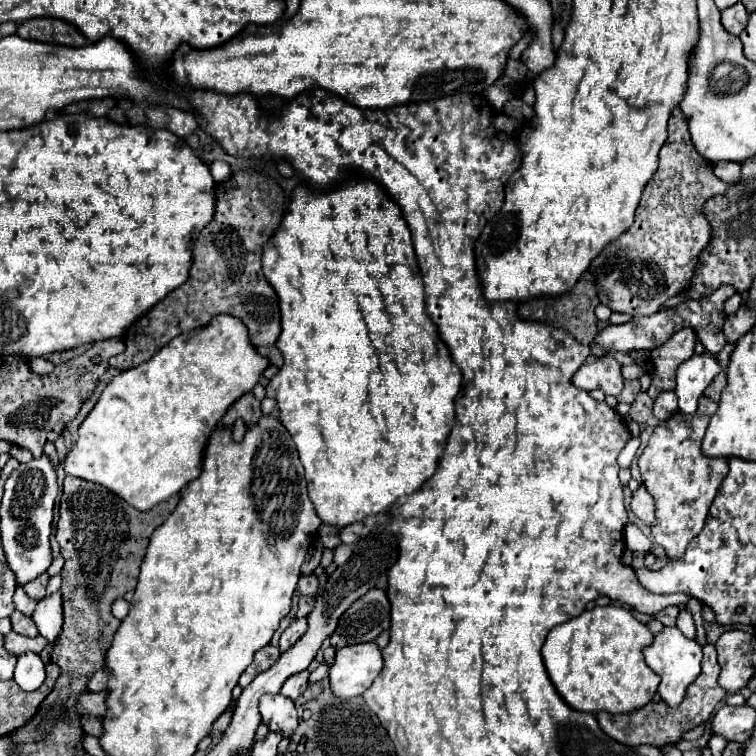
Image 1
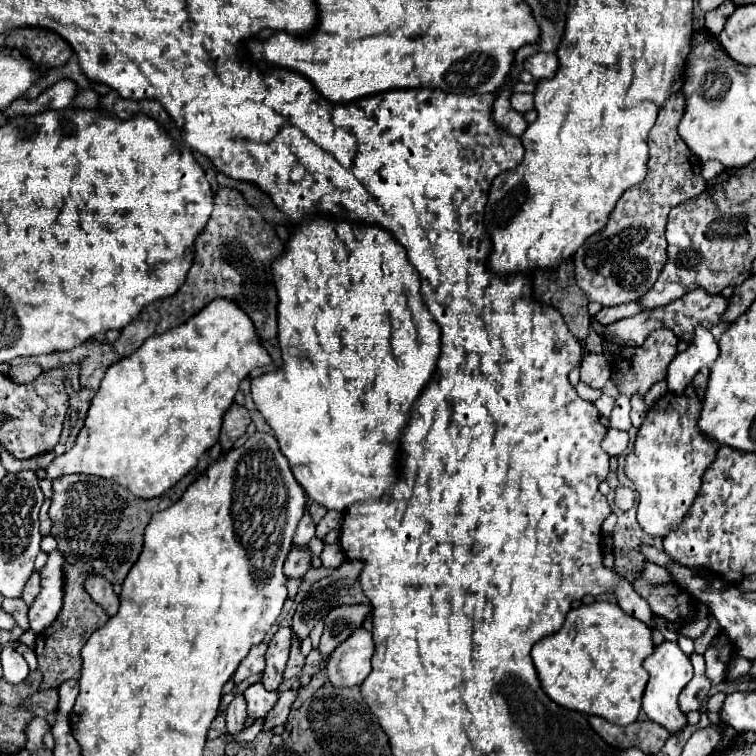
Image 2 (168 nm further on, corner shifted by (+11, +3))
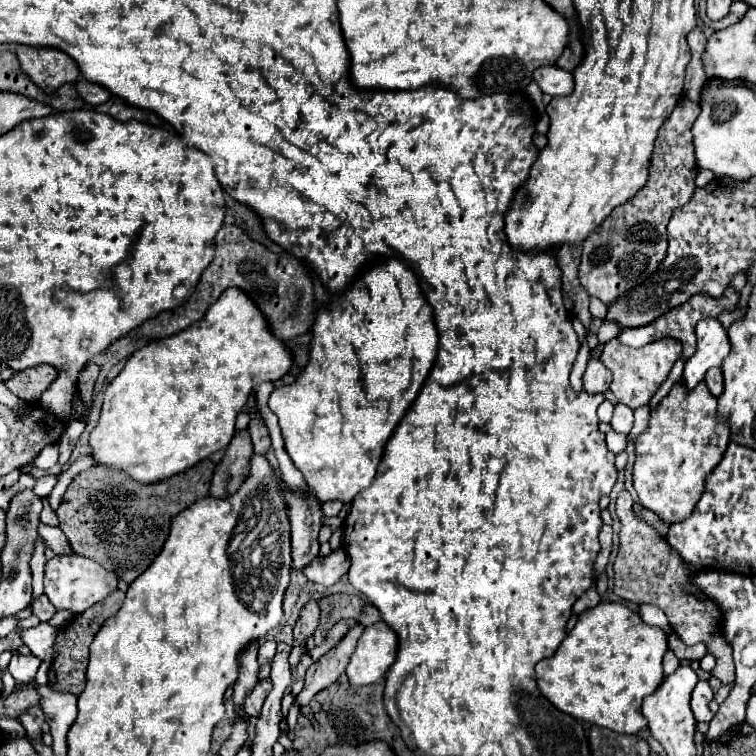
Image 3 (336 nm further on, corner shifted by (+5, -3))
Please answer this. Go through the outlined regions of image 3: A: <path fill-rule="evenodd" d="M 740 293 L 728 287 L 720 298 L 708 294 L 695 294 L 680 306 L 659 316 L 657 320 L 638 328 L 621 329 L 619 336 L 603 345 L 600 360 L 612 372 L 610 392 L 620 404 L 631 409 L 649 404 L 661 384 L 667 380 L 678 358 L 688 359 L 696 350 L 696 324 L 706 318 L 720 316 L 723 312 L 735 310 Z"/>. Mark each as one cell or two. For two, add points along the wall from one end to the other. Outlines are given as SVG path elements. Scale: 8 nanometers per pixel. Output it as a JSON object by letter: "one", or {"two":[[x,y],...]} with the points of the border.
{"A":{"two":[[616,337],[627,346],[640,347],[654,339],[669,336],[679,342],[683,357]]}}

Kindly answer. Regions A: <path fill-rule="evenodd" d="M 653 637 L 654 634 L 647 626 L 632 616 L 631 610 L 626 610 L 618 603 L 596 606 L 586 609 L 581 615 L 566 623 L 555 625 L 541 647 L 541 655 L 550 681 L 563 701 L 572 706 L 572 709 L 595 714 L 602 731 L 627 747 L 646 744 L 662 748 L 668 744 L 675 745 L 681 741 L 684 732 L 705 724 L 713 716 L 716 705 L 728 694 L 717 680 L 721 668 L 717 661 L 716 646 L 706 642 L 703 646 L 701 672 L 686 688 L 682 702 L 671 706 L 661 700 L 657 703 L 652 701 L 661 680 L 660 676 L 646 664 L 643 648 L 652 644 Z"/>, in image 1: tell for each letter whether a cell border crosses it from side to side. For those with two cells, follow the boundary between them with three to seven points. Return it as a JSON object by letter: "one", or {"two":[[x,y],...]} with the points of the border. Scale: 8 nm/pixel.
{"A":{"two":[[651,701],[649,700],[642,706],[627,712],[614,713],[600,710],[595,714]]}}

